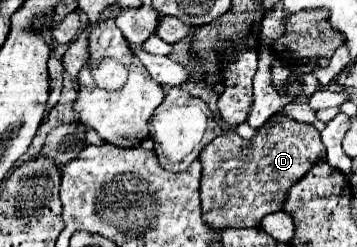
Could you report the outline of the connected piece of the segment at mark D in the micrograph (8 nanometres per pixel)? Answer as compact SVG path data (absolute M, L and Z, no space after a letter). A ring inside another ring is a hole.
M280 113L250 139L242 139L232 129L224 131L200 153L204 165L200 199L206 223L214 229L258 227L266 215L284 207L288 189L324 155L324 143L314 125L300 123Z

